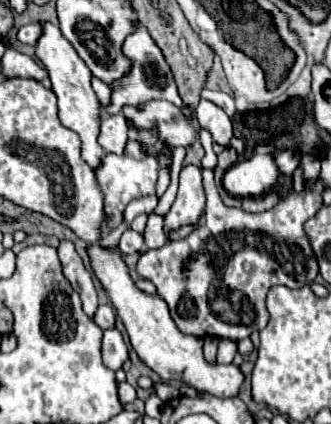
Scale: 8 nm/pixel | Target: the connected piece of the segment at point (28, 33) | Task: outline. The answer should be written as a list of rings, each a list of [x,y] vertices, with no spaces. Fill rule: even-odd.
[[[40,22],[22,26],[22,28],[18,30],[18,40],[24,42],[24,44],[36,44],[40,36],[42,36],[42,24],[40,24]]]

